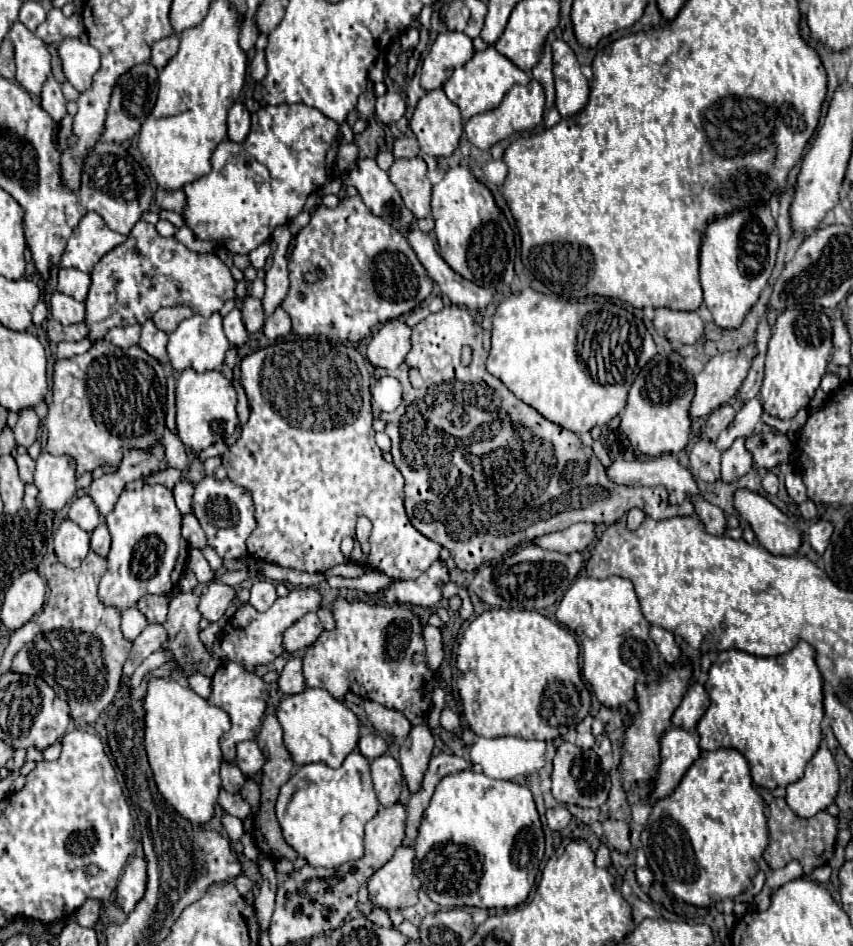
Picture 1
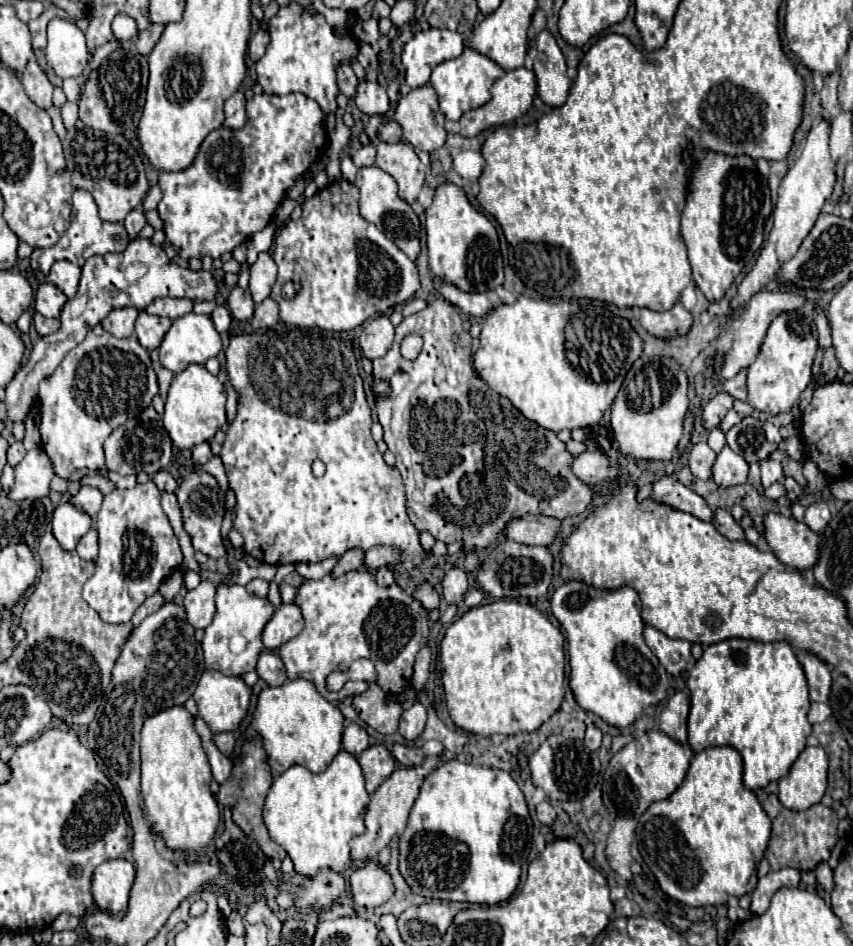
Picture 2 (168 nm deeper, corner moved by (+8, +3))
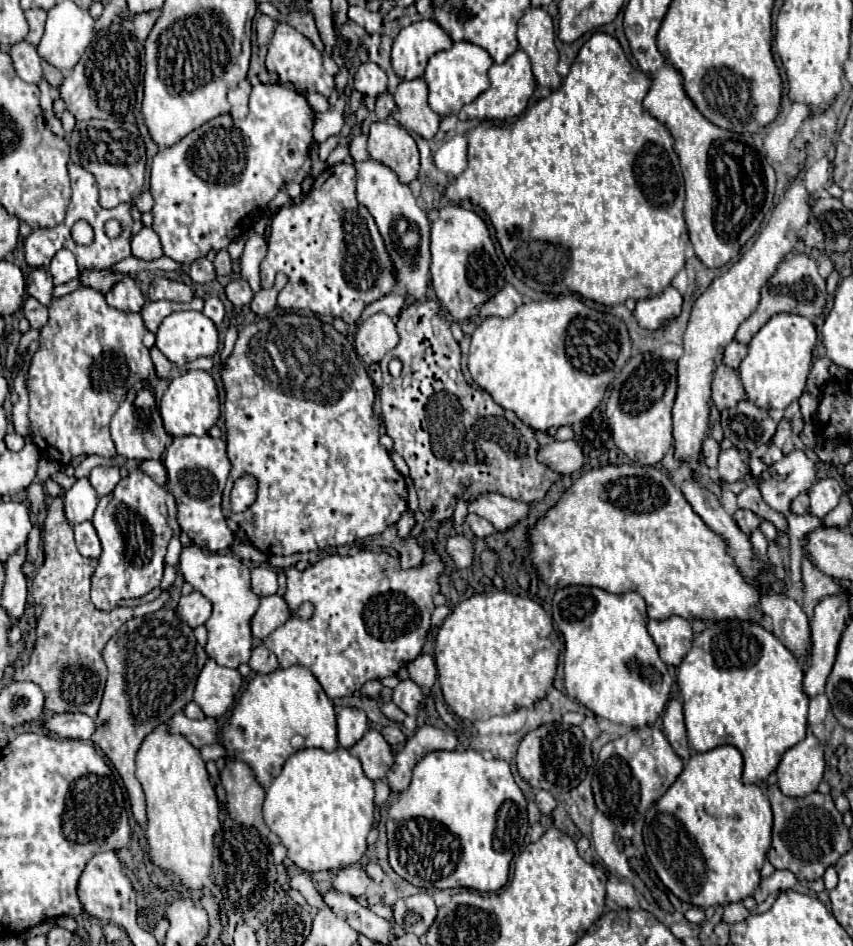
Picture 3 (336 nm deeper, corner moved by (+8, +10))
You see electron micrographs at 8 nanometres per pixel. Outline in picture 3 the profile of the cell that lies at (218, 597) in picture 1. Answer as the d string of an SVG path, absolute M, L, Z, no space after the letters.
M194 591L194 593L186 595L186 597L180 597L180 601L178 601L178 615L192 629L198 627L198 625L204 625L208 621L210 613L212 613L210 601L198 591Z

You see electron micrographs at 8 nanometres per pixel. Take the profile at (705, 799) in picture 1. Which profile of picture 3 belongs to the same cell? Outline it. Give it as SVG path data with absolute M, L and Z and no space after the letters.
M722 745L706 753L696 753L686 763L680 777L648 809L644 825L646 855L660 881L682 901L696 907L728 905L754 893L760 883L760 869L772 841L772 809L758 785L742 783L742 755L732 745Z

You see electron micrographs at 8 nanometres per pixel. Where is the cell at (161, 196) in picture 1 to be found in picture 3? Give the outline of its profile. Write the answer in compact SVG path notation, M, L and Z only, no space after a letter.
M148 191L140 193L140 195L138 195L138 199L134 201L134 207L136 207L140 213L150 211L150 209L152 209L152 205L154 205L154 199L152 199L152 195L150 195Z

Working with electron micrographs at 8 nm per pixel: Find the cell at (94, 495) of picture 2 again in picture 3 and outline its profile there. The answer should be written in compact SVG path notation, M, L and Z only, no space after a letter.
M94 467L90 473L90 483L94 485L94 489L100 497L108 495L118 485L120 479L122 479L122 475L120 475L118 467Z

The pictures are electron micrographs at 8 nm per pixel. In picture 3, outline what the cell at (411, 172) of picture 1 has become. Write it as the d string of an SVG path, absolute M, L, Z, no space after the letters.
M376 121L368 133L368 153L374 161L390 167L402 183L410 183L418 175L418 147L402 125Z

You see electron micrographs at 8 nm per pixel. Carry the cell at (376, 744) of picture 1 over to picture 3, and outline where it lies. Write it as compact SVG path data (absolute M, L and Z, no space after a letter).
M342 707L338 711L338 741L340 747L350 749L368 731L366 713L358 707Z

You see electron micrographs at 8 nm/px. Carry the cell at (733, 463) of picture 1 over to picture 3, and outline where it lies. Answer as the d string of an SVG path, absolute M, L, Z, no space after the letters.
M728 449L720 451L718 459L718 475L722 481L742 481L744 475L748 473L748 465L744 463L744 457L740 455L738 449Z

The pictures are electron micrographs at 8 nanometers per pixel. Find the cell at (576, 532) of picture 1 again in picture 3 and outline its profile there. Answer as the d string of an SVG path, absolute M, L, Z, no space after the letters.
M486 493L470 501L468 511L490 521L496 527L496 531L506 531L508 527L512 527L514 523L528 515L528 505L522 501L506 499L504 495L498 493Z

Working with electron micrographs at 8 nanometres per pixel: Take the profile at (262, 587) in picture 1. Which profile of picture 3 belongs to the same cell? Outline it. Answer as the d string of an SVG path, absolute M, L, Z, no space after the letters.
M256 567L256 569L252 571L252 591L254 591L258 597L274 595L276 589L278 589L276 573L274 573L270 567Z

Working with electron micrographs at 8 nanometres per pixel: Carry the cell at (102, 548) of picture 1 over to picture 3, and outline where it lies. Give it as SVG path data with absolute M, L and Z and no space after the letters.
M84 521L84 523L74 525L74 535L76 535L76 545L78 545L80 555L92 557L92 559L100 557L102 547L100 547L100 539L96 535L92 521Z

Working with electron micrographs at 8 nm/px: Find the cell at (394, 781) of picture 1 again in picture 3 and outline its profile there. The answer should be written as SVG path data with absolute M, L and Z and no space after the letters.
M368 729L366 735L354 747L350 747L350 753L360 759L362 769L370 781L384 779L386 771L394 763L390 745L376 729Z

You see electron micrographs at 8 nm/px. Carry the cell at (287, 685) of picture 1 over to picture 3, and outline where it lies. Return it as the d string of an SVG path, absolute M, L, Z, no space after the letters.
M258 645L252 649L252 657L250 657L248 665L252 667L254 673L272 673L278 669L276 655L270 649L266 649L264 645Z

